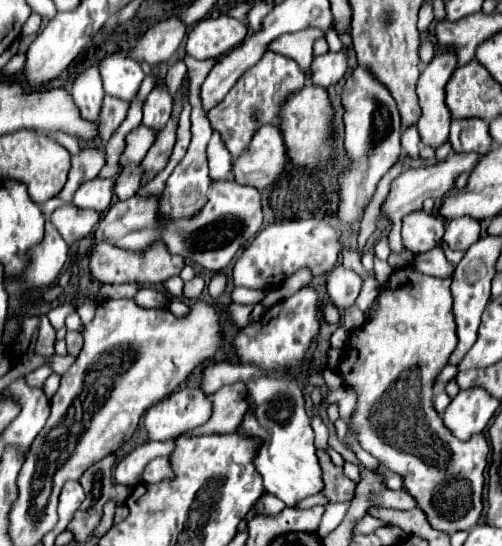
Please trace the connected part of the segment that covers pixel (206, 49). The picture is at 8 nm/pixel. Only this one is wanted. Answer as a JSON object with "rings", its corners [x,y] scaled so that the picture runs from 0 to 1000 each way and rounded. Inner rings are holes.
{"rings":[[[408,31],[373,64],[373,97],[388,108],[440,104],[492,68],[492,46],[456,31]]]}

